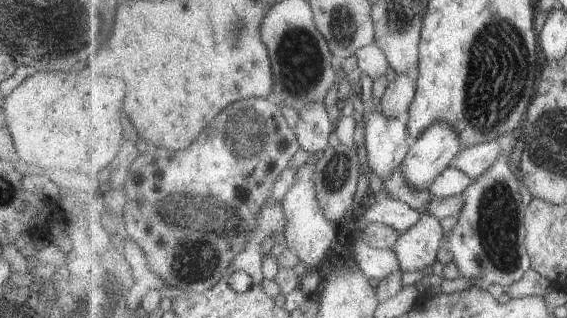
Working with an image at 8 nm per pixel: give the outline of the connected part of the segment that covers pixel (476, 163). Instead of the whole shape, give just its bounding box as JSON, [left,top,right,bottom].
[453,140,502,180]

